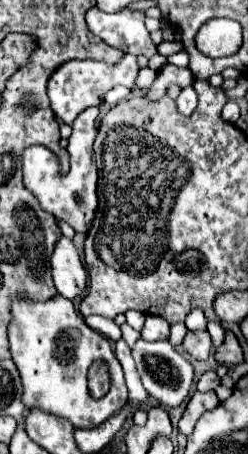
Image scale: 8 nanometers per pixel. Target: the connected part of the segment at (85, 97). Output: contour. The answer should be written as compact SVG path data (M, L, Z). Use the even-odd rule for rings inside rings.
M125 55L121 57L115 65L109 65L105 61L93 61L93 59L71 59L65 61L63 65L59 65L53 75L49 77L47 83L47 93L51 99L51 109L55 113L55 117L63 119L65 123L73 123L73 119L85 111L87 107L93 105L101 105L103 97L109 89L113 89L115 85L125 85L129 89L135 89L135 77L137 77L137 61L133 55Z

